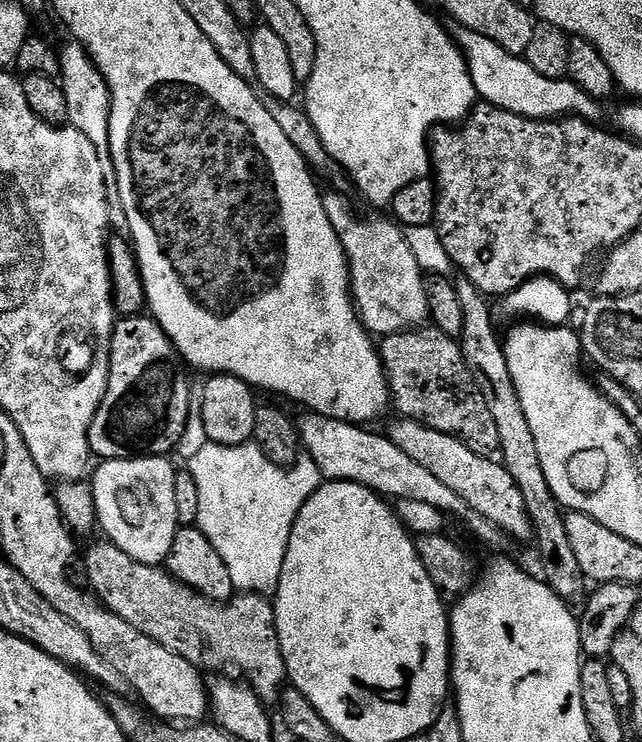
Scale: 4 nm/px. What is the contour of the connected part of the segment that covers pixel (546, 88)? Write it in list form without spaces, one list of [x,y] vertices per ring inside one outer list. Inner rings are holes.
[[[457,27],[454,39],[468,64],[476,95],[483,103],[493,104],[495,108],[531,120],[556,120],[573,116],[589,122],[599,121],[601,101],[586,94],[573,80],[542,78],[542,74],[538,74],[538,70],[534,70],[534,66],[530,66],[523,56],[502,50],[498,42],[490,42],[490,38],[469,28]]]

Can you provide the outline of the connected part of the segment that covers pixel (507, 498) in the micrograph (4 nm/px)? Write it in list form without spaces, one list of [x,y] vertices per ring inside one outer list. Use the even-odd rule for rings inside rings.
[[[396,418],[392,429],[386,432],[389,440],[398,446],[408,457],[414,458],[414,462],[430,470],[434,478],[438,478],[448,489],[454,490],[470,510],[482,514],[494,526],[498,526],[505,537],[516,540],[533,539],[534,533],[530,514],[526,514],[526,502],[522,498],[522,490],[518,490],[518,482],[510,478],[503,463],[499,459],[474,454],[470,446],[458,442],[450,434],[442,434],[438,430],[430,430],[425,424],[419,424],[417,420]]]

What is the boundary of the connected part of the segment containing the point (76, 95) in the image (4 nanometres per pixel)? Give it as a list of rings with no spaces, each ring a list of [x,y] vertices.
[[[68,42],[60,52],[60,70],[62,73],[62,87],[68,107],[68,124],[77,128],[94,145],[98,154],[98,162],[102,169],[102,178],[108,189],[116,187],[116,171],[110,150],[110,110],[112,109],[112,95],[108,84],[97,70],[88,51],[81,44]]]

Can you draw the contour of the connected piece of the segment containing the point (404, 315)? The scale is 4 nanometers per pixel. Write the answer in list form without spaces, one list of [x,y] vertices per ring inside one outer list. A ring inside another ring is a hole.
[[[324,196],[326,218],[334,226],[338,238],[344,247],[348,259],[348,278],[352,289],[352,298],[356,305],[356,315],[364,323],[373,337],[383,338],[396,332],[407,332],[410,328],[421,327],[429,319],[428,303],[426,302],[426,276],[418,266],[418,258],[410,251],[410,242],[406,242],[404,228],[388,220],[363,220],[352,213],[348,200],[344,196]]]

